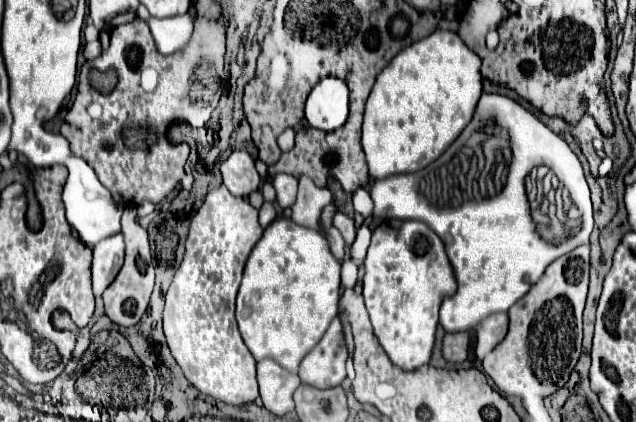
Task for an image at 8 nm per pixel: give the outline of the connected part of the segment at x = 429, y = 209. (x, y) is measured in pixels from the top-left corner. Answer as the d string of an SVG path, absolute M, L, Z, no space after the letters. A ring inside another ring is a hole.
M499 93L481 95L473 121L437 161L417 173L375 179L369 187L369 195L373 199L373 217L419 219L445 243L459 285L455 295L443 297L439 309L439 323L449 333L469 331L487 315L507 311L535 281L539 281L543 271L557 257L589 243L593 231L589 185L577 155L531 111ZM483 123L487 125L481 131ZM475 133L477 139L471 141ZM539 165L553 169L569 191L573 203L579 207L583 219L583 229L557 247L541 239L537 233L525 195L525 177ZM499 171L503 173L503 179Z

